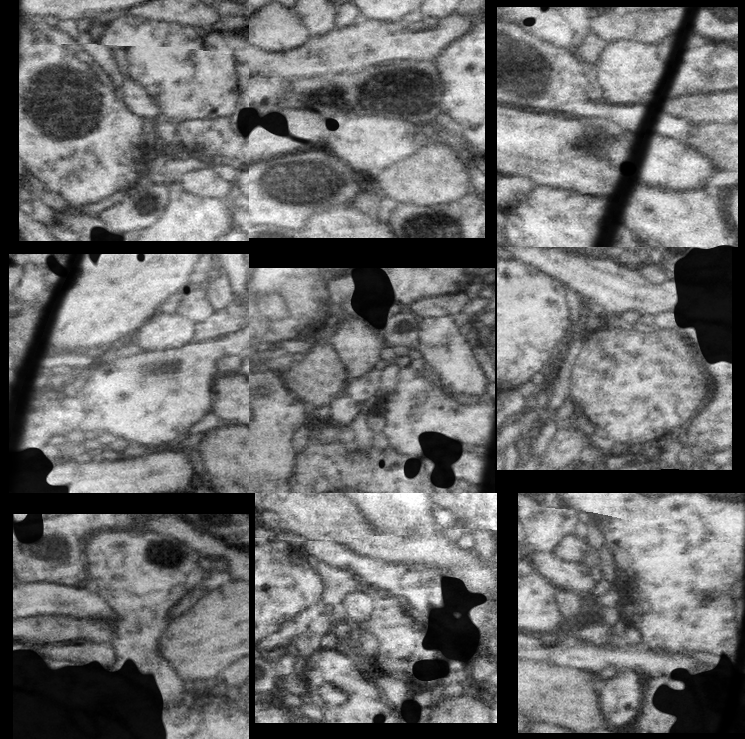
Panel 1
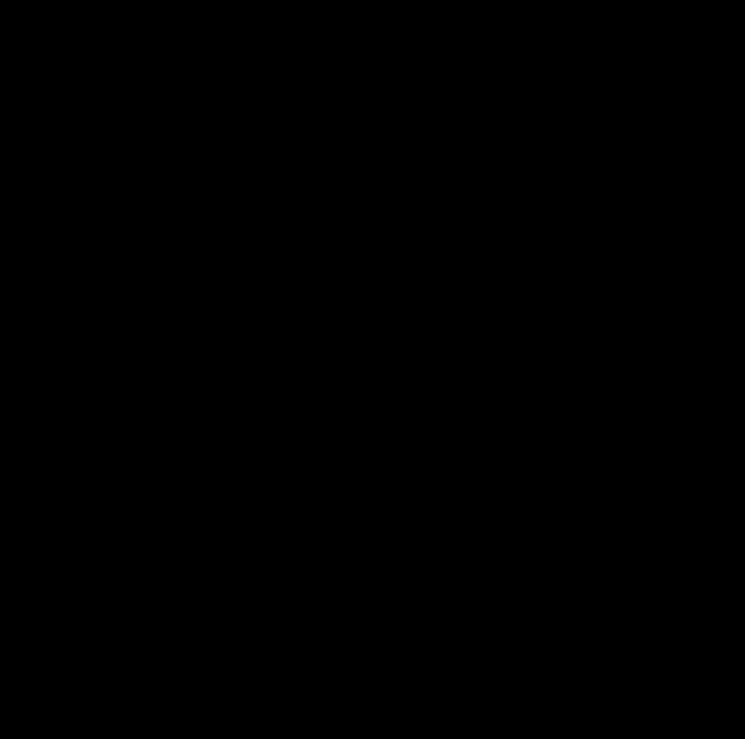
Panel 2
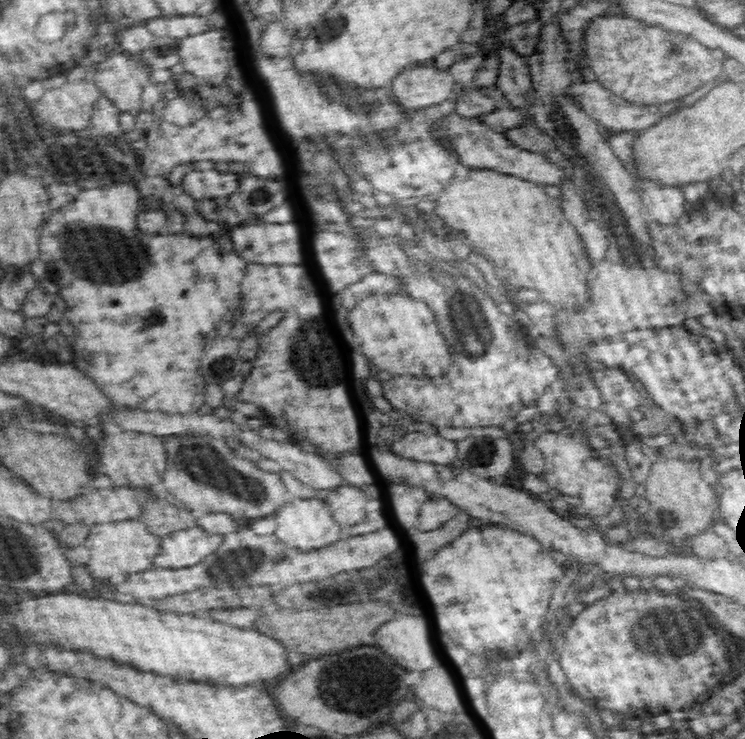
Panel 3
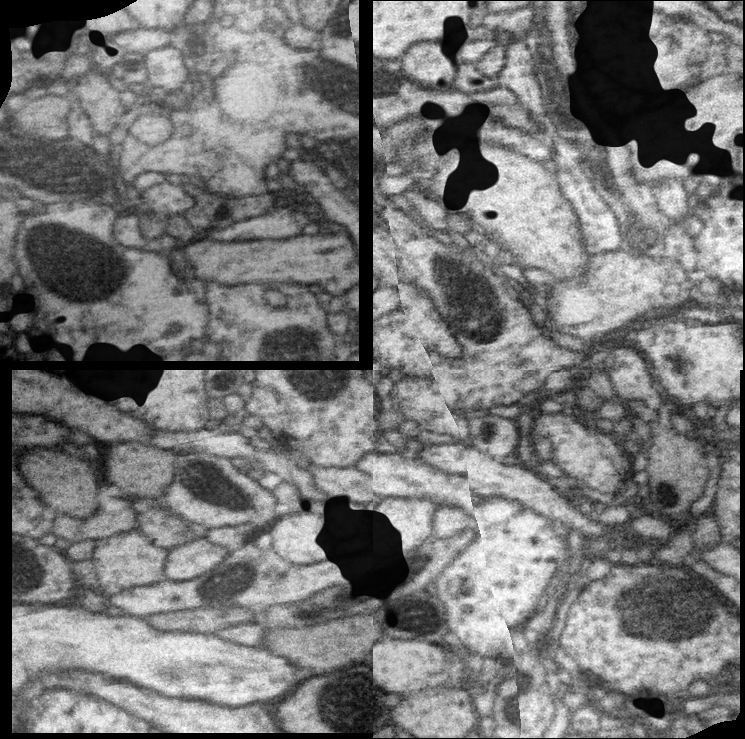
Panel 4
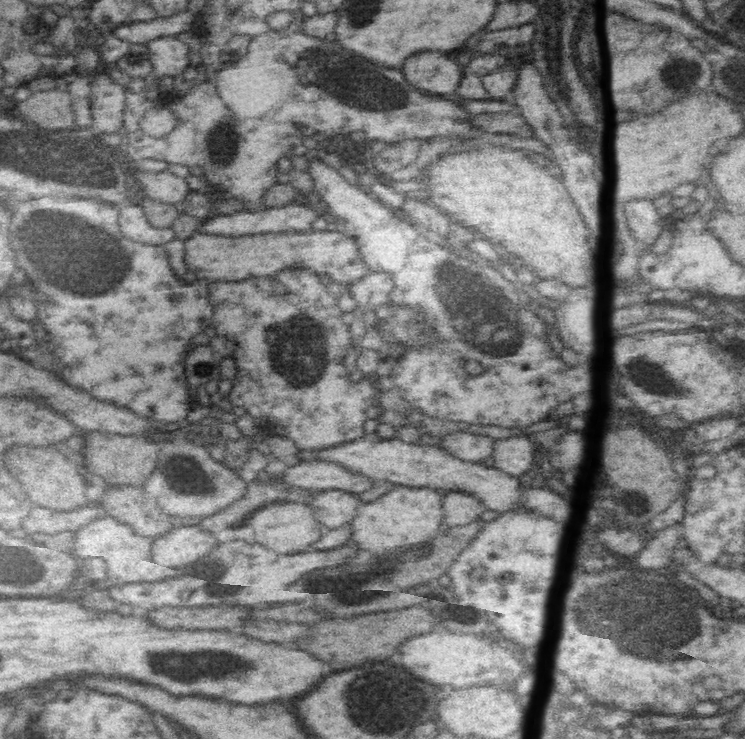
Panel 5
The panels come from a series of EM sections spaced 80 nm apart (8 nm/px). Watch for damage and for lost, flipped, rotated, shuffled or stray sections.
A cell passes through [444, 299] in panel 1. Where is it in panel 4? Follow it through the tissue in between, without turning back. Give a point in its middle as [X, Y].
[143, 40]

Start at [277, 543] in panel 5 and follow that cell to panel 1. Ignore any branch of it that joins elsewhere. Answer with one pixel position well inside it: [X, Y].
[278, 28]

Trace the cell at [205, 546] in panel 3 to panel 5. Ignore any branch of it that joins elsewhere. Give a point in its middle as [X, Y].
[185, 545]

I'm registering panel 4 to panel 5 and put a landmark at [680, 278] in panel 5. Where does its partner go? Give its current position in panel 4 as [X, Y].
[710, 269]

